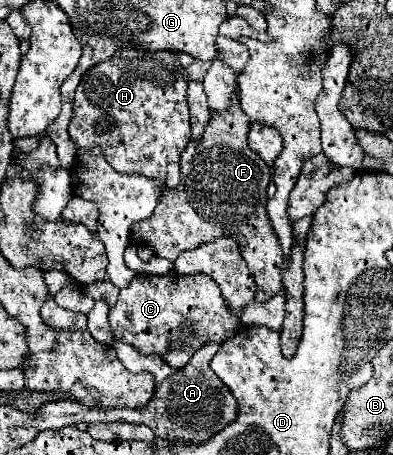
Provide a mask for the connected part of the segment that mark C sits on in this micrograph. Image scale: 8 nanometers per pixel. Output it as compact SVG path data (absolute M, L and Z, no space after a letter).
M170 271L162 277L136 275L134 281L120 291L116 305L110 309L110 327L112 327L114 339L132 345L134 349L138 349L138 353L158 353L158 357L162 357L166 365L174 365L174 369L182 369L196 349L208 343L226 341L228 335L236 333L238 325L240 325L238 319L234 319L224 305L218 283L210 275L202 275L202 273L178 275L176 271Z

